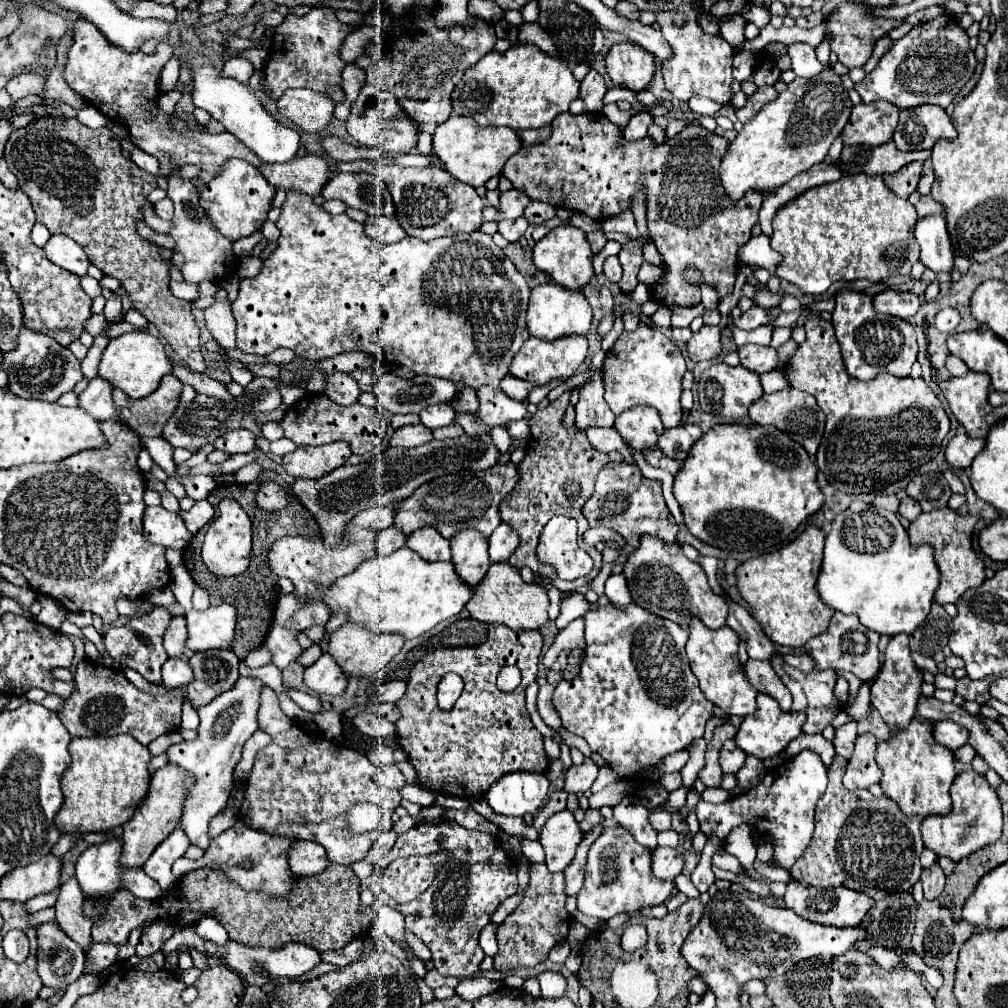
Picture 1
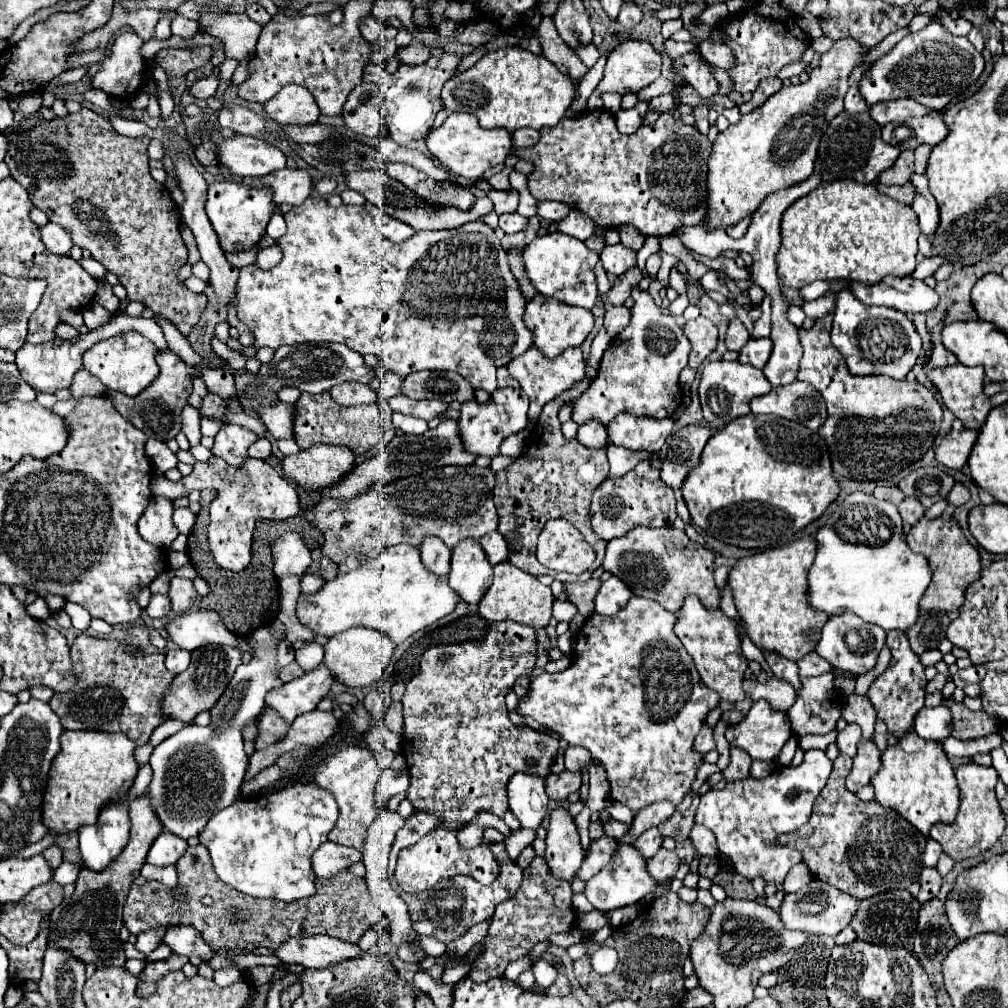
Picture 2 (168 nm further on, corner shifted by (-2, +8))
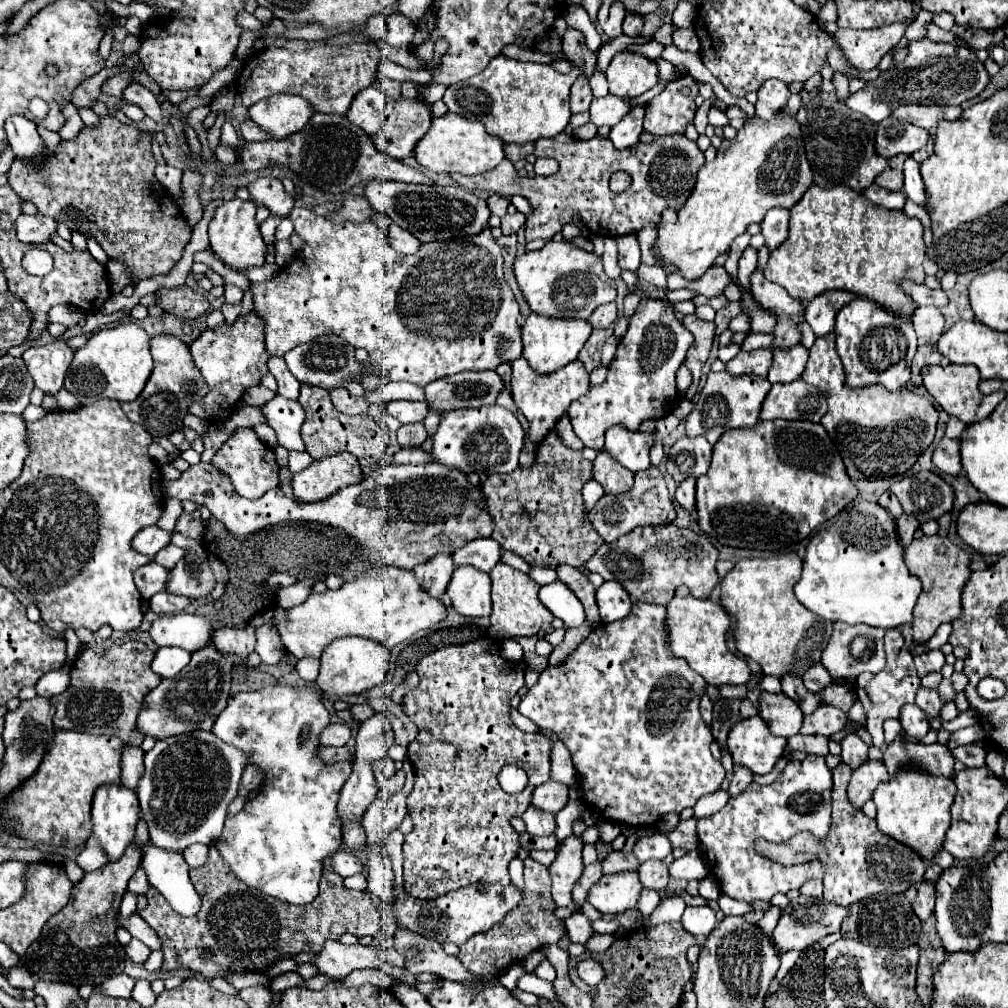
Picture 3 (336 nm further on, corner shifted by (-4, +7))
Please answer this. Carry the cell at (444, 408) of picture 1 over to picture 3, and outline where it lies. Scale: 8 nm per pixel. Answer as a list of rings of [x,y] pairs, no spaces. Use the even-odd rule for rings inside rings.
[[[394,400],[388,402],[388,412],[394,418],[398,418],[402,424],[416,424],[424,422],[424,418],[428,416],[428,404],[412,400]]]

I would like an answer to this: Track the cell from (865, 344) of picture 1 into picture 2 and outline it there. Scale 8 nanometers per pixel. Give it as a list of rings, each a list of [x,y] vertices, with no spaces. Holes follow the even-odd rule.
[[[842,289],[836,299],[836,313],[832,323],[832,343],[846,359],[848,371],[852,375],[886,375],[892,379],[904,379],[916,365],[920,355],[920,335],[914,323],[898,309],[884,309],[882,321],[872,321],[870,309],[862,305],[848,289]],[[888,319],[888,321],[886,321]]]

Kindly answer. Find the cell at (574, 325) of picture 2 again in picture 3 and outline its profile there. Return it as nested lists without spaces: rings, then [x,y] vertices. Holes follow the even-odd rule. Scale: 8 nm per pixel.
[[[530,314],[522,326],[522,340],[524,340],[524,358],[528,364],[542,374],[554,372],[568,362],[578,358],[584,342],[588,340],[592,326],[586,320],[570,320],[570,318],[542,318],[538,314]]]

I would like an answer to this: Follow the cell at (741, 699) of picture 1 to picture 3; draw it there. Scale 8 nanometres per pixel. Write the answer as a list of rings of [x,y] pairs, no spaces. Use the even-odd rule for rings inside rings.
[[[678,588],[676,596],[668,604],[668,630],[670,630],[670,650],[686,658],[690,668],[698,672],[710,686],[738,686],[750,680],[750,668],[746,660],[732,654],[726,646],[726,636],[730,630],[730,618],[720,604],[712,600],[700,600],[690,594],[688,588]]]

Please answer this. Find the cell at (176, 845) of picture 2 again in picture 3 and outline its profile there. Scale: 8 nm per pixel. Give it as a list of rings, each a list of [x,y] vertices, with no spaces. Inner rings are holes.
[[[148,842],[144,846],[142,868],[148,874],[150,886],[154,886],[178,914],[192,916],[200,910],[200,894],[196,894],[188,878],[188,864],[182,854],[160,850]]]

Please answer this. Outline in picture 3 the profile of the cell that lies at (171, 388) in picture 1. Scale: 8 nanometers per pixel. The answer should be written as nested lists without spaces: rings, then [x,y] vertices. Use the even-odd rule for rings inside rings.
[[[162,334],[152,338],[152,358],[154,358],[154,372],[148,378],[146,388],[142,394],[126,404],[120,404],[128,420],[144,426],[152,436],[170,436],[172,432],[184,426],[184,416],[188,414],[188,406],[194,400],[200,400],[208,390],[206,382],[200,376],[200,370],[194,366],[188,346],[178,340],[176,336]]]

